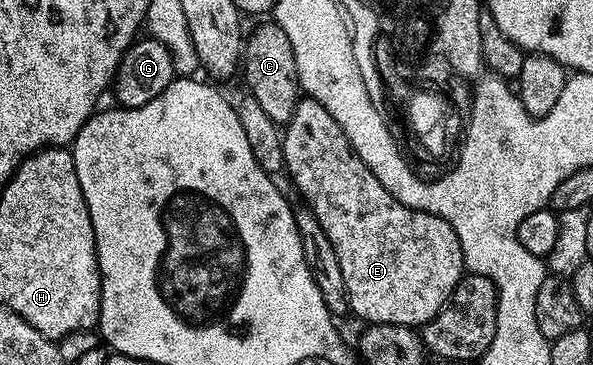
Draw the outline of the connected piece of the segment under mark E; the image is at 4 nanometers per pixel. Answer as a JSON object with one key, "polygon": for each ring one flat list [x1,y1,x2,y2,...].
{"polygon":[[302,97,301,101,297,103,291,120,284,123,283,156,287,174,293,177,298,192,305,197,302,198,304,205,315,212,315,220,319,220,319,224,323,224,323,232,327,232,327,240,331,240,331,248,335,248,335,256,339,256,339,269,343,271,343,284,349,297,350,311,366,324,378,322,379,324,399,324,400,326,420,328,426,322,431,321,444,308,446,300,453,295,453,289,457,287,459,280,466,273,463,248,459,248,459,236,455,236,455,228,451,228,451,224,440,218,438,214,412,210,399,204,399,200,395,200,391,196,391,192,387,192,387,188,383,188,383,184,379,184,379,180,375,180,375,172,371,172,371,168,367,168,367,164,363,164,363,160,359,160,359,156,351,148,343,128,339,128,339,124,335,124,335,116,331,116,331,112,327,112,327,108,323,108,323,104,319,104,314,98]]}

